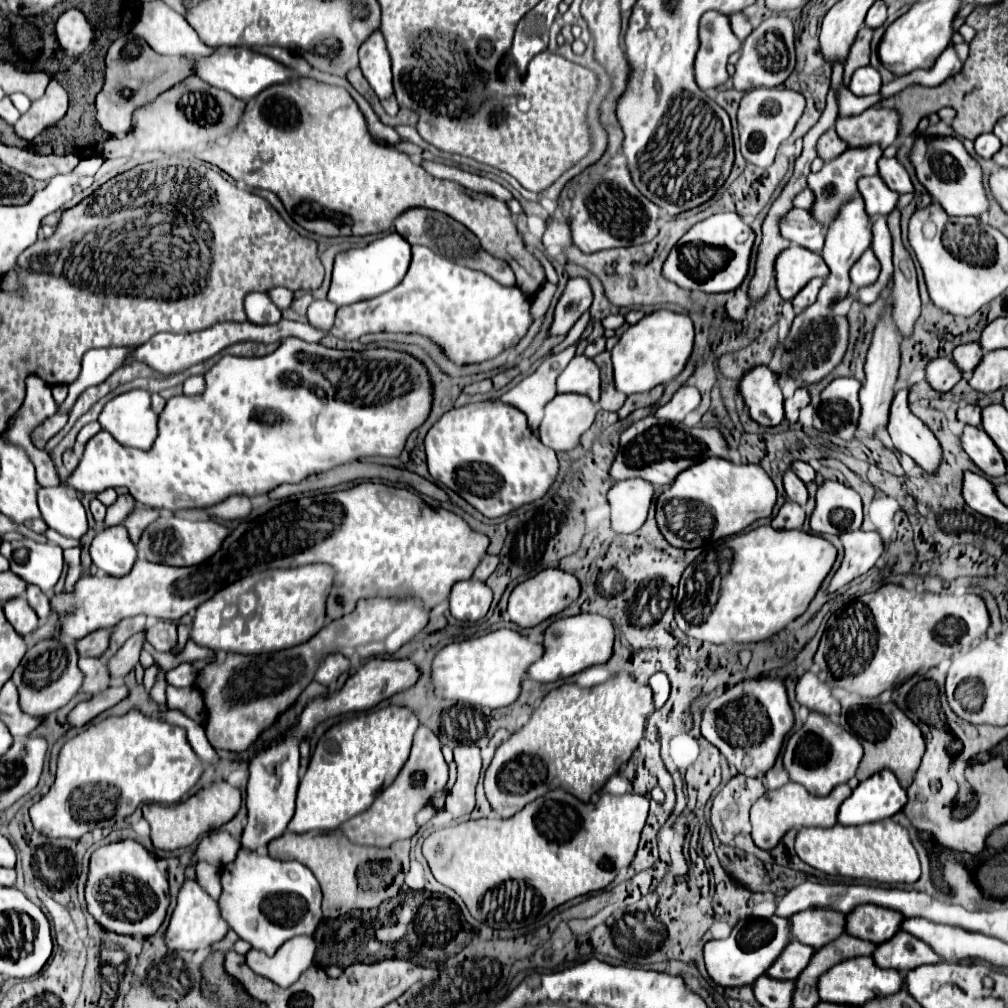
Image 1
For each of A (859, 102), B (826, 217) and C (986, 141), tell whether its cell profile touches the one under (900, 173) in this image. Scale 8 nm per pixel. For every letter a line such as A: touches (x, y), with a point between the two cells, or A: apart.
A: apart
B: touches (878, 165)
C: apart

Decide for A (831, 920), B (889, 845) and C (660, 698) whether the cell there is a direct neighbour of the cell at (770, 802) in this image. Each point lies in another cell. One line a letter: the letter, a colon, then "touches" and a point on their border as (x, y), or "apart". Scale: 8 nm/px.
A: apart
B: touches (817, 826)
C: apart

